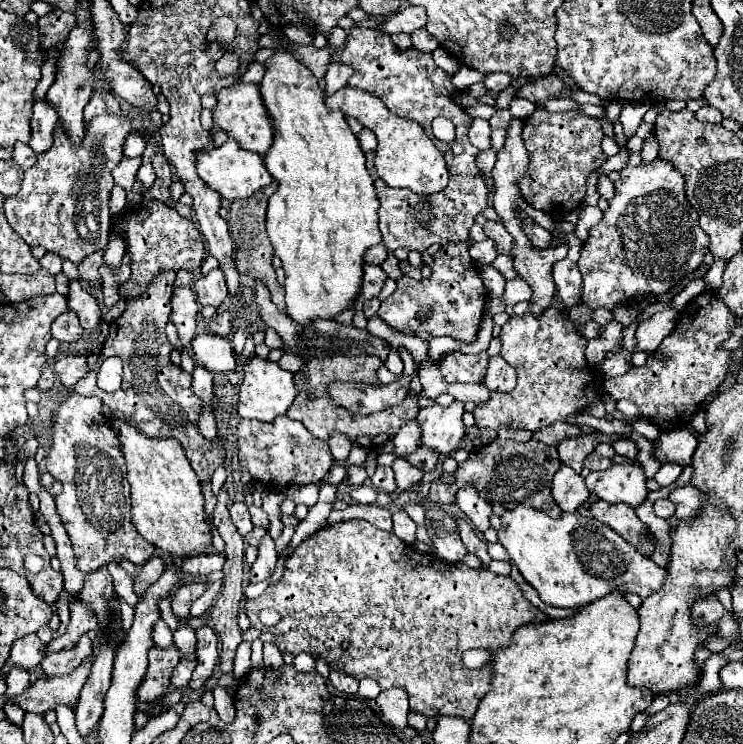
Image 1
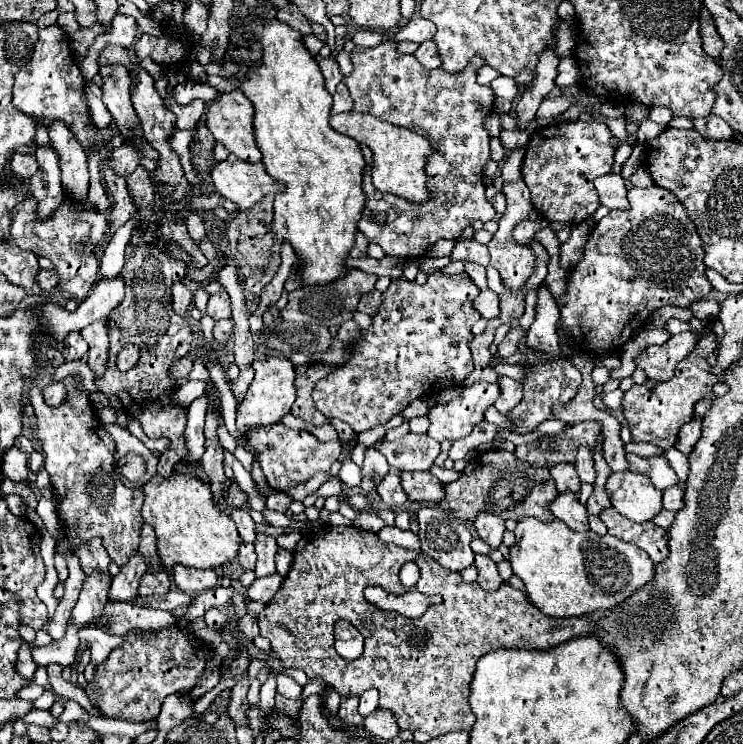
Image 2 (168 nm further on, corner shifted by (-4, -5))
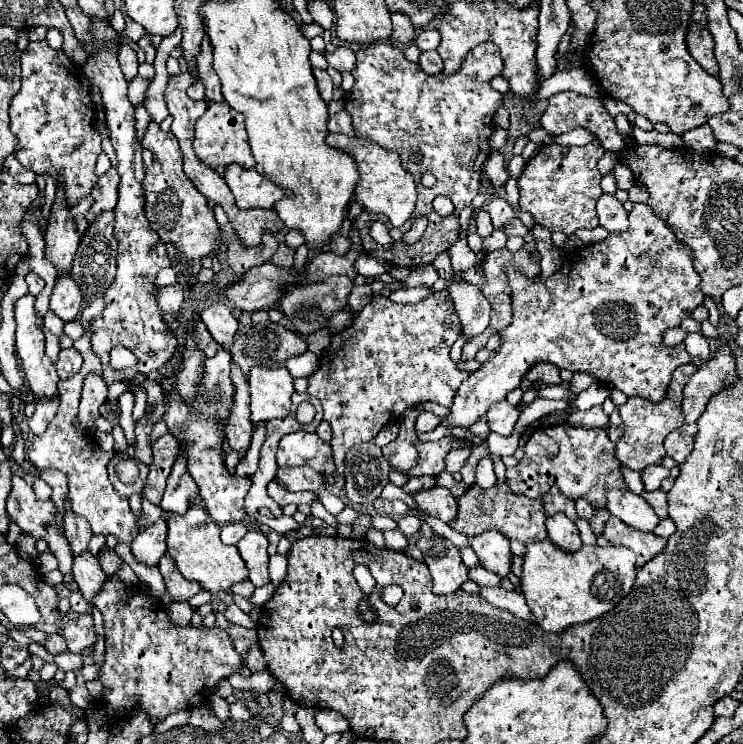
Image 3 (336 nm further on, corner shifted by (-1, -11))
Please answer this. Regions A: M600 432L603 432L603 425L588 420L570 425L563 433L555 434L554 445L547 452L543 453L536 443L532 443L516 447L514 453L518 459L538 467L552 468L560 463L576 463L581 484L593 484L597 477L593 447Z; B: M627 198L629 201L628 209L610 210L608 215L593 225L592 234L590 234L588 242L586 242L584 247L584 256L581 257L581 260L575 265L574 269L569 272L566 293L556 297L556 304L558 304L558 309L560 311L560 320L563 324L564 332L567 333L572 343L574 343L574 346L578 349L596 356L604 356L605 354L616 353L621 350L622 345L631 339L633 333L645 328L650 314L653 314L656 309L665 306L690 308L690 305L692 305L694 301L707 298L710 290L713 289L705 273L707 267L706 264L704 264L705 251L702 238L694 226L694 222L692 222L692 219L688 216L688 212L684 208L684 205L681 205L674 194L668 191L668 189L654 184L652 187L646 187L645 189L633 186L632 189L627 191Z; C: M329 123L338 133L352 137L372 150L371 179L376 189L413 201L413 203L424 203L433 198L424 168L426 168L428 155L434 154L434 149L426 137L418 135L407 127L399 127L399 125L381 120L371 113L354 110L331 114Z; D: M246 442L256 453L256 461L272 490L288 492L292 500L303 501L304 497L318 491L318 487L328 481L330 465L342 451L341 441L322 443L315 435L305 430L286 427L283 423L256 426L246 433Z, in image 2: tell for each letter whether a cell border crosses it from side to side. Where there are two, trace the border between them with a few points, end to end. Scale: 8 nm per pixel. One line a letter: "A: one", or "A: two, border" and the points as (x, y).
A: two, border (592, 450), (585, 443), (582, 444), (576, 450), (576, 462)
B: one
C: one
D: two, border (327, 473), (317, 473), (308, 480), (295, 484), (286, 491)

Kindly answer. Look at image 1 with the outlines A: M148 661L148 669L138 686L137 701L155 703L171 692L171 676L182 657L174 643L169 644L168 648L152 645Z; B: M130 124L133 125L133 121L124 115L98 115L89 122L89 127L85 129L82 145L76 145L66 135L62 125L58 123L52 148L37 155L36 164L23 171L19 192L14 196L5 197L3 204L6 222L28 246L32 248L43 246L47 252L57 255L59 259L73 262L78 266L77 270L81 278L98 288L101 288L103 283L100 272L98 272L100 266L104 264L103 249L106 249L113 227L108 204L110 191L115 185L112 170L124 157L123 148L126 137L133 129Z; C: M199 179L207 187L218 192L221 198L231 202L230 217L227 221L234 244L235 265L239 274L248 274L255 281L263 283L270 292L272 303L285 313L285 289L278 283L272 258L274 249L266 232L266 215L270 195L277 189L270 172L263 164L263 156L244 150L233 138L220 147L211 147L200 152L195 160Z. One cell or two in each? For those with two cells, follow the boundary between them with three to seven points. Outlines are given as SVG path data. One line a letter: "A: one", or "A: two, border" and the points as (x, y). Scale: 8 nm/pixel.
A: one
B: two, border (102, 250), (93, 251), (76, 264)
C: two, border (272, 181), (247, 197), (235, 199), (231, 203)

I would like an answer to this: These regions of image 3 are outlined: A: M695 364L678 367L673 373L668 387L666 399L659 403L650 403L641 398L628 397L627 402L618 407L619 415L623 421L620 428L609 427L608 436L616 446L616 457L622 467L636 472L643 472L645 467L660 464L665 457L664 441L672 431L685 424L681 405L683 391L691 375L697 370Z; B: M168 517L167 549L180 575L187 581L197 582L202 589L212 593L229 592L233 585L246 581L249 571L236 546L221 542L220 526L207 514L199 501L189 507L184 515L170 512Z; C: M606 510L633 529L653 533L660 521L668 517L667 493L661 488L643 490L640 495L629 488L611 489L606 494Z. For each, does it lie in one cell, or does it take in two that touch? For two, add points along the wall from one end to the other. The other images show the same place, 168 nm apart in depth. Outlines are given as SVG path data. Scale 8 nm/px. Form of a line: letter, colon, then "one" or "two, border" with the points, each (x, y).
A: one
B: one
C: two, border (640, 494), (650, 507), (661, 520)

